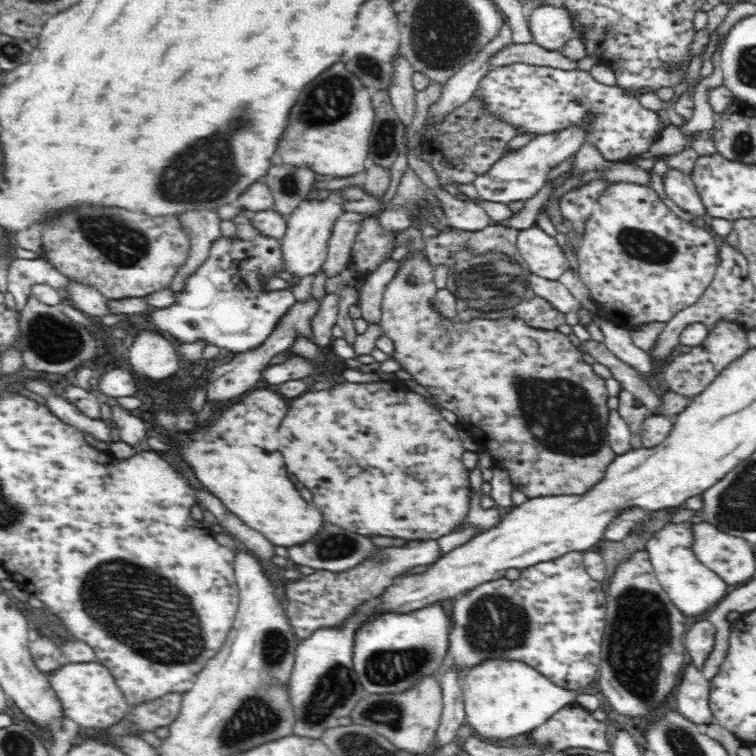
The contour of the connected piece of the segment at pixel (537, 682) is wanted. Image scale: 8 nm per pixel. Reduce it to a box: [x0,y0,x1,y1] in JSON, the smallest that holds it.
[463,661,580,739]

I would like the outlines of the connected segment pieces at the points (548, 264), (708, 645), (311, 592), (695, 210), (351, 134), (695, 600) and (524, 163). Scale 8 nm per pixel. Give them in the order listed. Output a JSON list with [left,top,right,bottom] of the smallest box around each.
[[517,224,570,281],[683,620,716,668],[286,539,440,640],[663,168,709,224],[277,62,376,178],[645,520,729,617],[473,128,586,205]]

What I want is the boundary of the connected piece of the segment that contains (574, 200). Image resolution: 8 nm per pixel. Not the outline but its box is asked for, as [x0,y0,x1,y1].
[560,180,610,232]

